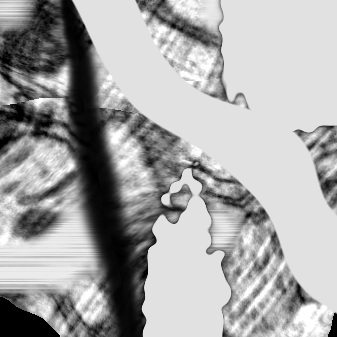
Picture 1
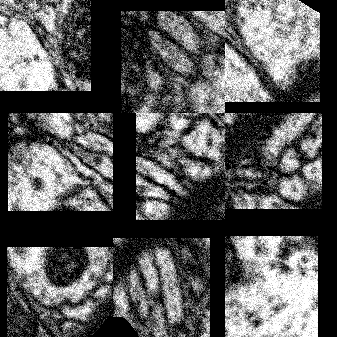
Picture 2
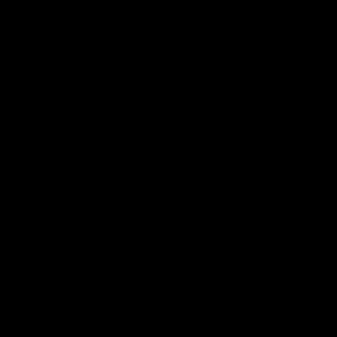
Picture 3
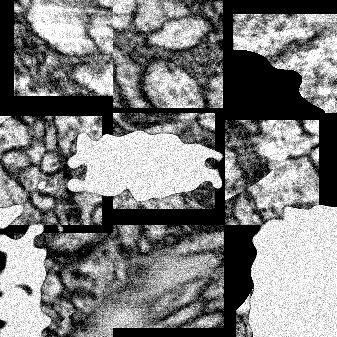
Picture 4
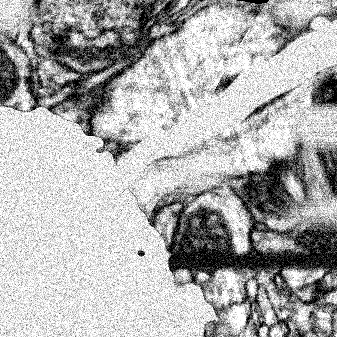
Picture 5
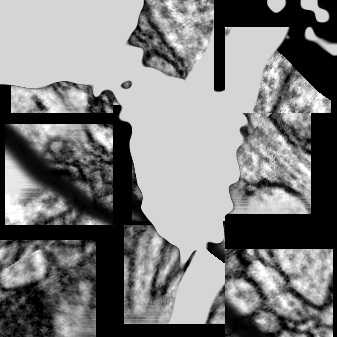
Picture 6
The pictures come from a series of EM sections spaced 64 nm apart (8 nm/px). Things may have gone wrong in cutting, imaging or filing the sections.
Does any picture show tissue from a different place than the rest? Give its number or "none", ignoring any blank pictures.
5

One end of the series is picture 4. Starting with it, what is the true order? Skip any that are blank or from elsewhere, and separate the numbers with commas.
4, 6, 1, 2

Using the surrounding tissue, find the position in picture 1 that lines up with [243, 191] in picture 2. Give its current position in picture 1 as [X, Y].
[247, 226]

